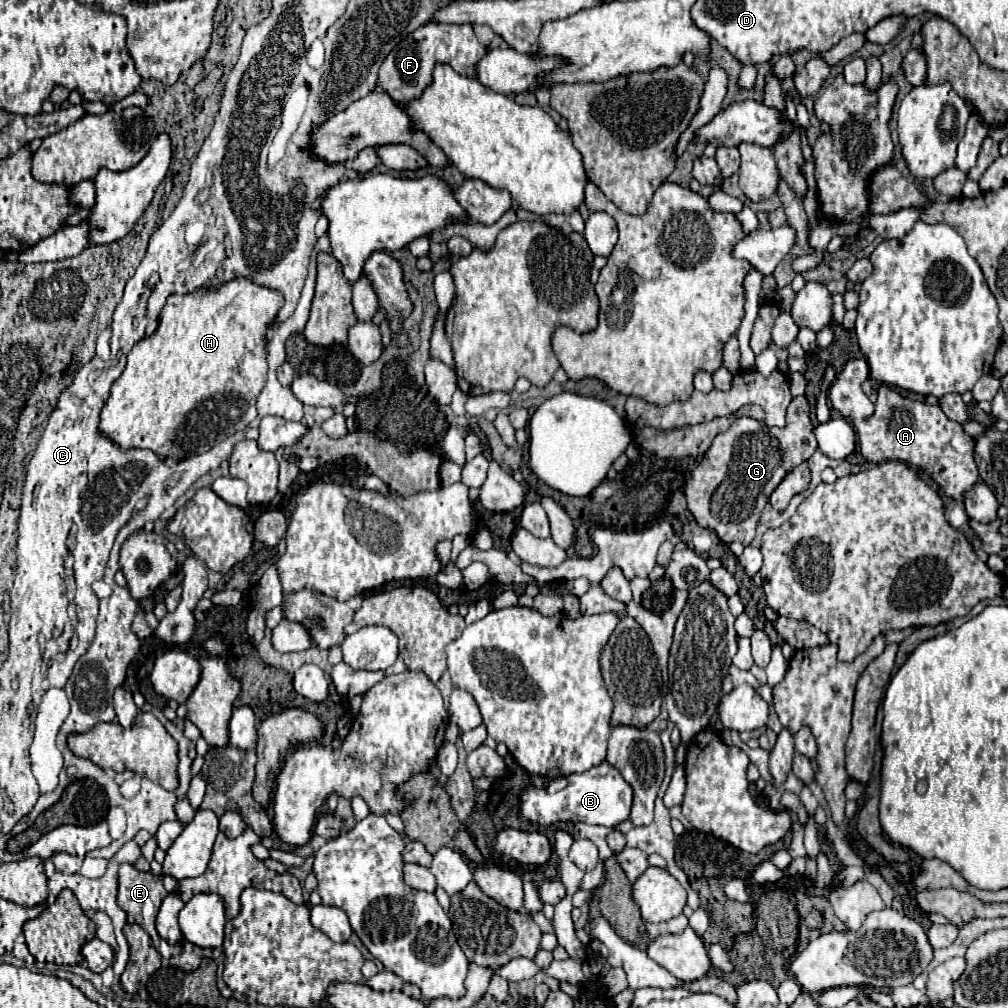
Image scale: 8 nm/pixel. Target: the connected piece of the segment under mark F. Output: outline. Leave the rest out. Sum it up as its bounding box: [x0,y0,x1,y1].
[379,22,485,102]

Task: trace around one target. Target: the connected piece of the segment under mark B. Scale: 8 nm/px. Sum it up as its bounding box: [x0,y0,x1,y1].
[517,762,633,828]

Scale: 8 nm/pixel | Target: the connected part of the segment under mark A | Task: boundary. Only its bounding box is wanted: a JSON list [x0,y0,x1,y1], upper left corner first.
[829,358,979,500]

